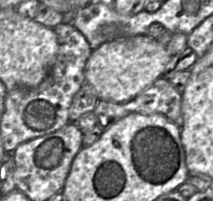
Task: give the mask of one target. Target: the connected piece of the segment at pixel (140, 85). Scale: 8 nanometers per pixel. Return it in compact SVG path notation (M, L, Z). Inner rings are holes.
M147 35L116 38L92 50L85 65L85 80L94 88L99 100L127 102L161 78L172 57L166 47Z

